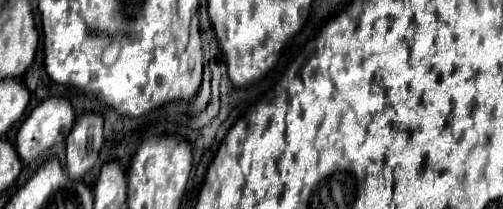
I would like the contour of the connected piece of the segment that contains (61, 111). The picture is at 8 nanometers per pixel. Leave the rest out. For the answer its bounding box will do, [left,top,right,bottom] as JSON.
[16,97,74,163]

